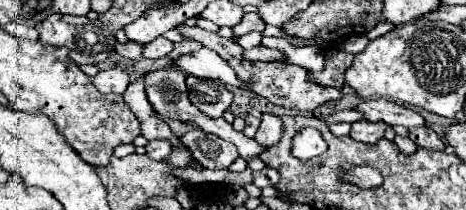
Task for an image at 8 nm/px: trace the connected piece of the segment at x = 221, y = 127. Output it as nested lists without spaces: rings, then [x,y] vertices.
[[[161,68],[161,70],[151,70],[145,74],[145,94],[147,94],[147,100],[151,102],[153,110],[165,118],[165,120],[179,120],[179,122],[193,122],[197,124],[201,130],[205,132],[211,132],[215,136],[219,136],[221,140],[227,140],[231,144],[237,146],[239,150],[239,156],[241,158],[251,158],[251,156],[259,156],[265,148],[255,142],[253,138],[247,138],[243,132],[237,132],[233,130],[233,126],[225,120],[225,118],[209,118],[205,116],[201,110],[193,108],[191,100],[189,100],[189,94],[187,94],[187,88],[185,88],[185,72],[177,70],[177,68]]]

